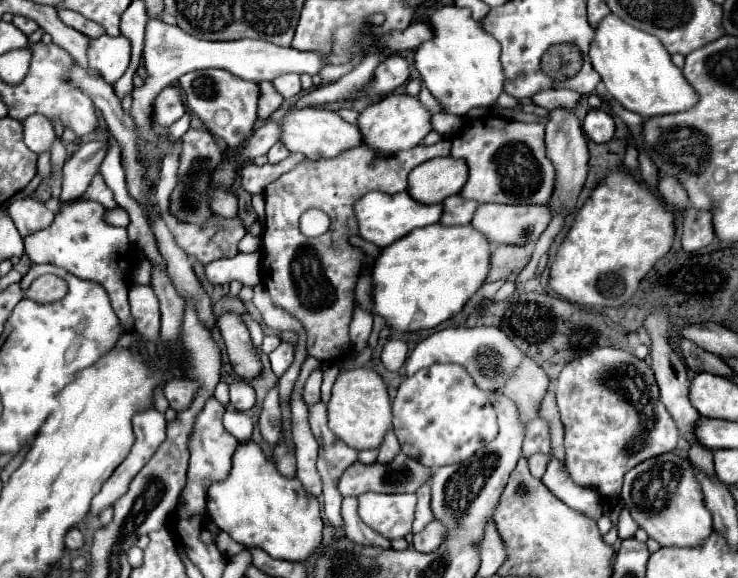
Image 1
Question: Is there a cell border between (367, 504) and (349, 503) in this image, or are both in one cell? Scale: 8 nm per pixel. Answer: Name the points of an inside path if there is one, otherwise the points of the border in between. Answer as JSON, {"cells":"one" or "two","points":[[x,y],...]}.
{"cells":"two","points":[[357,497],[357,511],[360,520],[366,526],[369,526],[372,530],[375,530],[378,534],[391,541]]}

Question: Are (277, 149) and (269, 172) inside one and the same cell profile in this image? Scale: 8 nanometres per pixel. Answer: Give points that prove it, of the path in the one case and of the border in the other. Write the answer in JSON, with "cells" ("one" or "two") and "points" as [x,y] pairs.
{"cells":"two","points":[[267,163],[277,164],[278,162],[284,160],[284,158],[287,158],[291,153]]}

